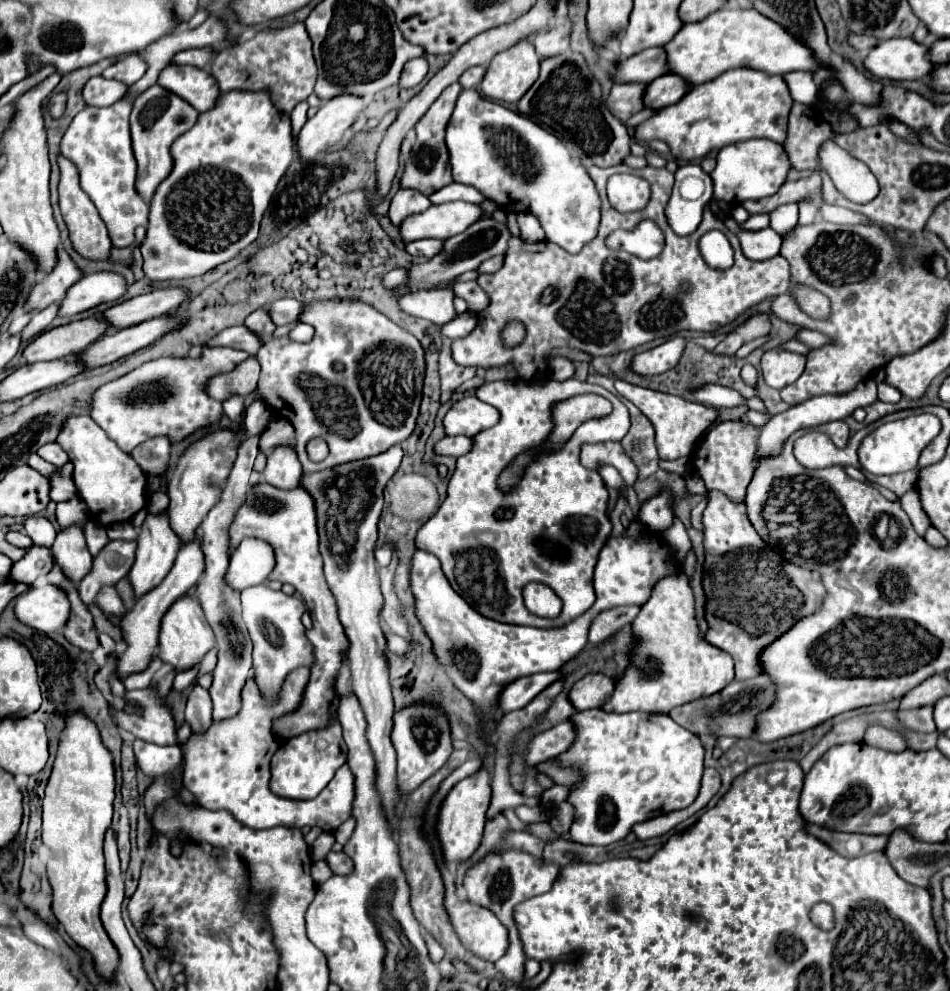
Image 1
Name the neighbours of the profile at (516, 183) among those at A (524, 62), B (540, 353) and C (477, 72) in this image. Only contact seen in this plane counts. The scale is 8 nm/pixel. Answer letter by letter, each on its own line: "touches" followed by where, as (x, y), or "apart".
A: touches (486, 97)
B: touches (598, 227)
C: touches (470, 88)

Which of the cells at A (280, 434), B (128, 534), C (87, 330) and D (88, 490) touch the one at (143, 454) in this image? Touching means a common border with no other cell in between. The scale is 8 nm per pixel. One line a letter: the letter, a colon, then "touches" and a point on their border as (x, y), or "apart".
A: apart
B: apart
C: apart
D: touches (138, 465)

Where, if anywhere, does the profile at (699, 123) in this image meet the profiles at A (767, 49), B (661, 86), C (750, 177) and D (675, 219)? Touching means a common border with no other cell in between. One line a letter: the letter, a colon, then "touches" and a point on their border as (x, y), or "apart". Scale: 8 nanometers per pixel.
A: touches (732, 69)
B: touches (677, 100)
C: touches (750, 139)
D: touches (690, 162)

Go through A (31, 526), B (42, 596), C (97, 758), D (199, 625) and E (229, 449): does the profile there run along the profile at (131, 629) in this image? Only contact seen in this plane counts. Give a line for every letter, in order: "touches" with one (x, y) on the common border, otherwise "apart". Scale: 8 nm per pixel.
A: apart
B: apart
C: apart
D: touches (161, 618)
E: touches (191, 538)

